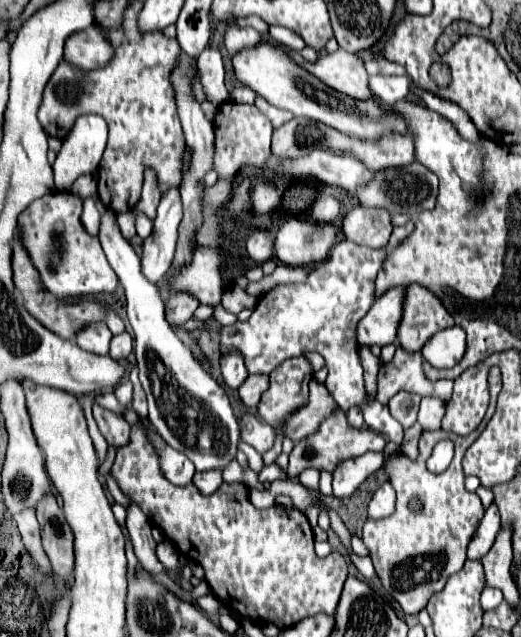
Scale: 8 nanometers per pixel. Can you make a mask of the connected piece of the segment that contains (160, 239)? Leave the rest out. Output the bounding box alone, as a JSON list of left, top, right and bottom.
[141,187,183,283]

